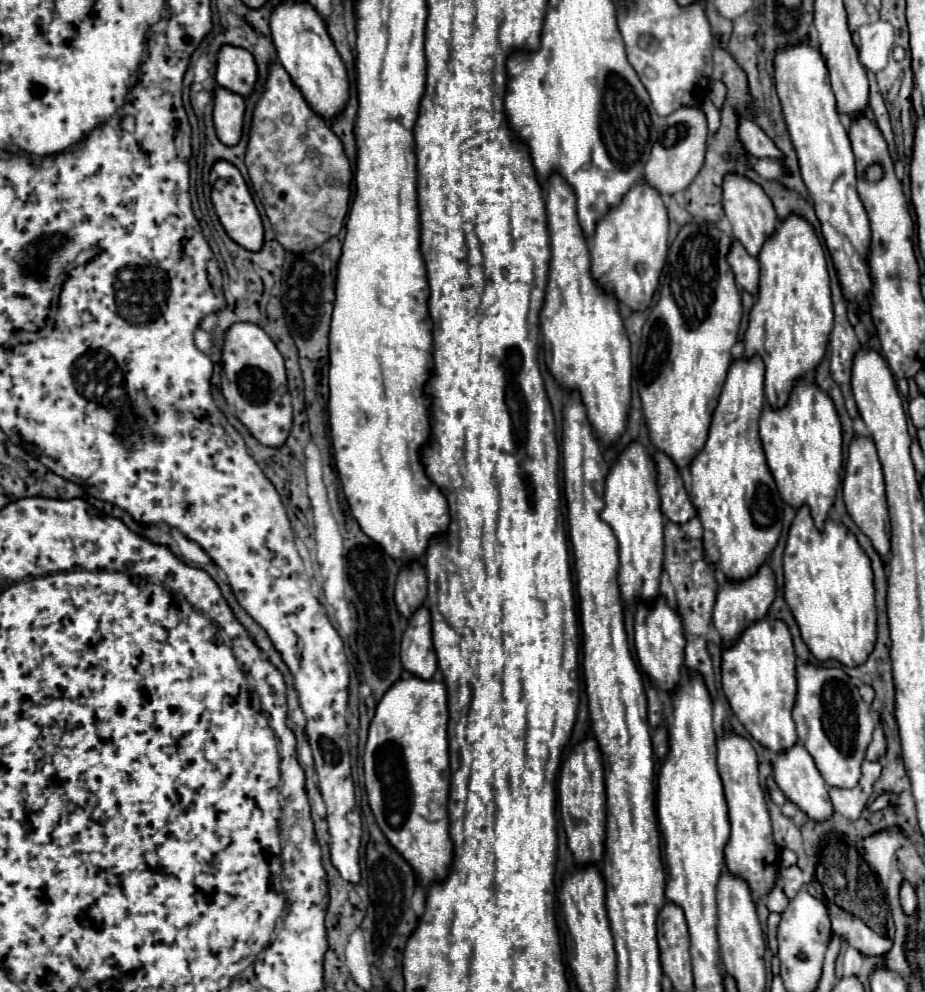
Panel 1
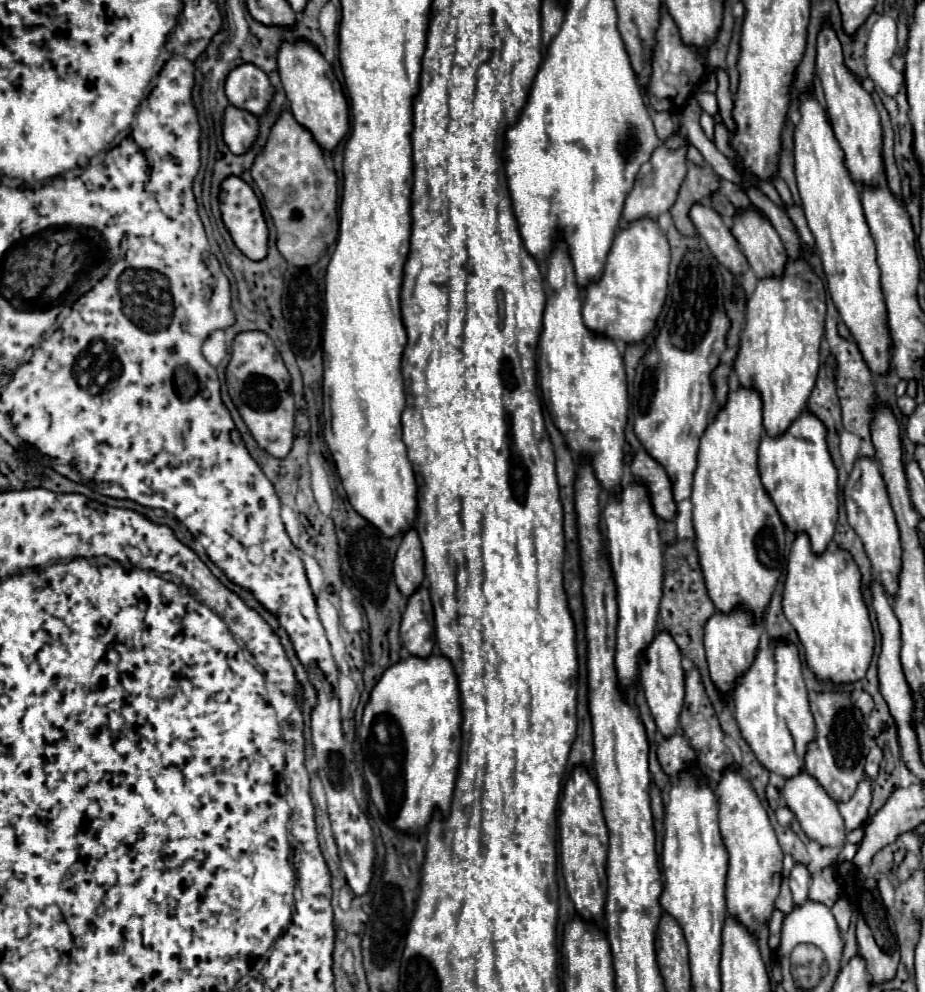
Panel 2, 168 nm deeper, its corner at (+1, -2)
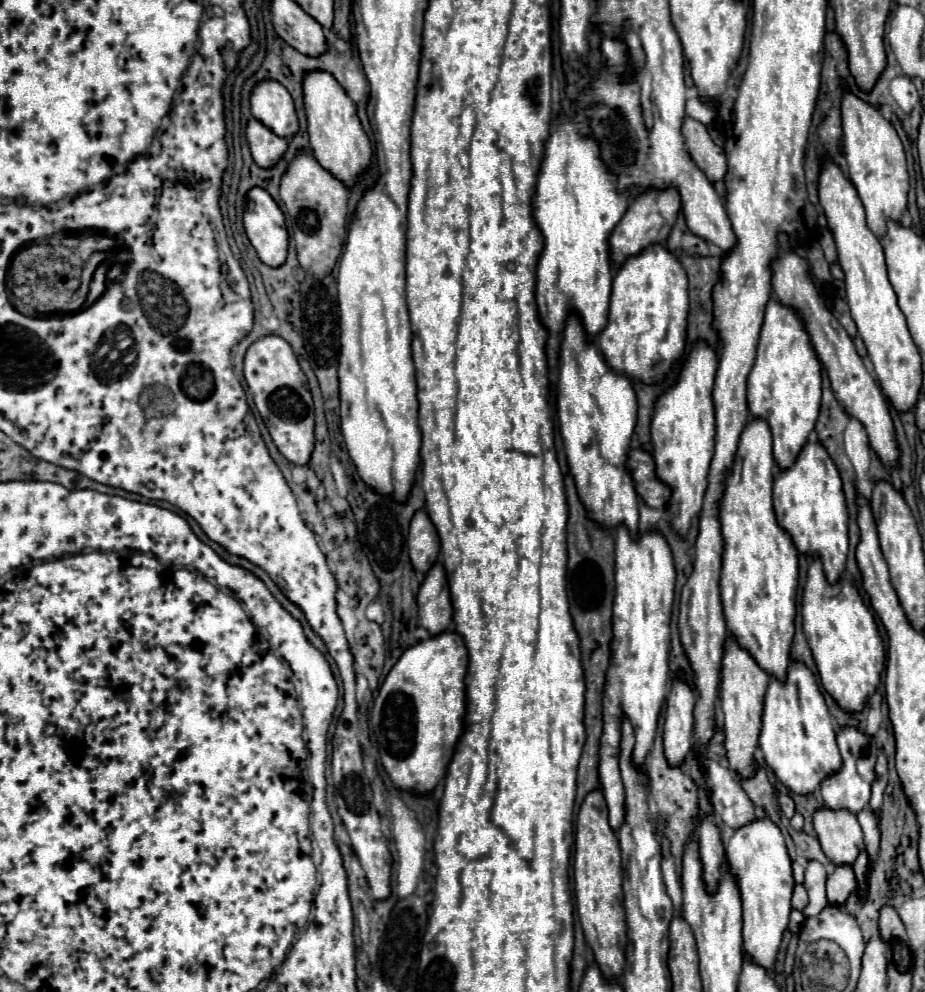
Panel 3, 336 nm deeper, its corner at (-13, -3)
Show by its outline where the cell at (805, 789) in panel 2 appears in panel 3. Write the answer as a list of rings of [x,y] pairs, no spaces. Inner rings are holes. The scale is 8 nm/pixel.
[[[828,808],[818,810],[814,814],[814,828],[826,858],[836,866],[852,866],[864,850],[862,828],[852,812],[828,812]]]

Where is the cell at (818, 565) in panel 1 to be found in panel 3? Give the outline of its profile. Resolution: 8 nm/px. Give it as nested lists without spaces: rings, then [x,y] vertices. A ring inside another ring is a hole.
[[[812,558],[802,594],[802,618],[804,636],[812,650],[824,690],[844,712],[860,712],[864,702],[876,690],[886,660],[884,644],[878,634],[874,616],[866,608],[862,596],[850,580],[842,578],[834,586],[828,584],[822,562]]]

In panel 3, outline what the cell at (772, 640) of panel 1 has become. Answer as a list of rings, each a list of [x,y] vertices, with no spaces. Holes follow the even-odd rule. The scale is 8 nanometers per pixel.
[[[800,662],[790,664],[786,682],[772,678],[768,684],[764,698],[760,748],[776,780],[780,780],[792,792],[804,796],[812,794],[828,776],[836,774],[842,766],[842,758],[836,746],[834,720],[826,708],[816,678]]]

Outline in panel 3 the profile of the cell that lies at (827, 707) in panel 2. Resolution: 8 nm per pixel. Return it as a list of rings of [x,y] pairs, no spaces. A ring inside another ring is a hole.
[[[840,728],[838,730],[838,748],[842,754],[842,768],[824,780],[820,786],[824,808],[828,810],[848,810],[852,814],[858,814],[868,806],[870,800],[870,786],[874,782],[874,764],[878,758],[878,746],[874,746],[874,738],[868,734],[858,732],[856,728]]]

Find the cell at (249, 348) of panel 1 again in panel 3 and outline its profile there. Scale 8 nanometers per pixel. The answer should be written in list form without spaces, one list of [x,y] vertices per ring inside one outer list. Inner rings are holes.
[[[280,336],[256,340],[244,358],[244,378],[280,454],[292,464],[306,466],[314,450],[314,404],[308,380],[298,366],[292,346]]]

